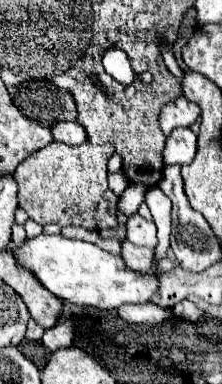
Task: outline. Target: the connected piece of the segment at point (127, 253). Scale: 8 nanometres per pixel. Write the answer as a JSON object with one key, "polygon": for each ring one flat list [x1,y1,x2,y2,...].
{"polygon":[[123,241,121,245,121,257,125,265,133,271,149,271,149,265,153,263,153,249,137,247,129,241]]}

